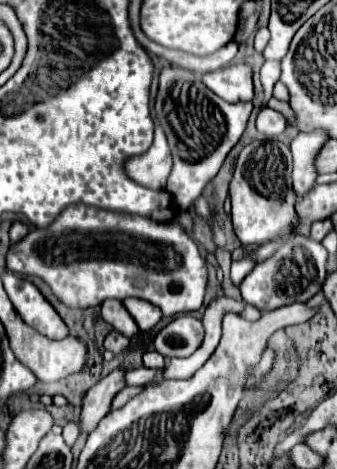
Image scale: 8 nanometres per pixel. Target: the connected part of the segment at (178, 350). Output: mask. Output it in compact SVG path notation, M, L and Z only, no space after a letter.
M179 315L167 327L163 327L155 339L153 349L165 359L189 357L203 341L203 325L191 315Z

